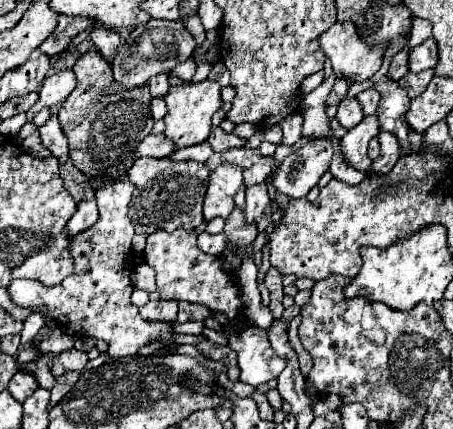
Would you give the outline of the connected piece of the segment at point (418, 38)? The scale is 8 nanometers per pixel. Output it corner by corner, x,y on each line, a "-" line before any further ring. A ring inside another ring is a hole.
415,17
411,20
411,31
407,45
413,48
421,44
425,39
432,37
432,26
427,20

